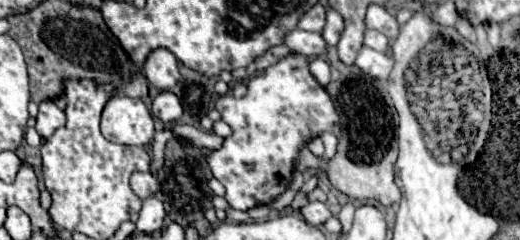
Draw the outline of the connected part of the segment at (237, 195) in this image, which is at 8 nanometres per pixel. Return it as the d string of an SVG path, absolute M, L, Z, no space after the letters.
M291 53L279 59L279 63L251 77L247 89L247 95L241 99L229 93L217 99L215 109L221 113L221 119L233 127L233 133L219 149L205 155L213 177L227 189L225 199L229 207L239 211L267 205L287 191L299 149L313 137L323 135L323 131L331 131L335 137L341 135L341 117L325 87L311 75L305 55Z

